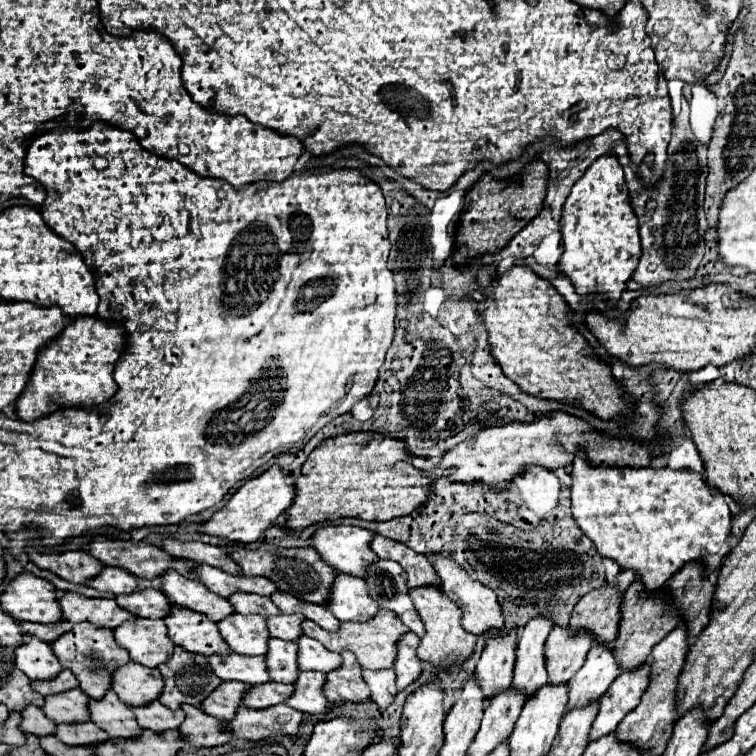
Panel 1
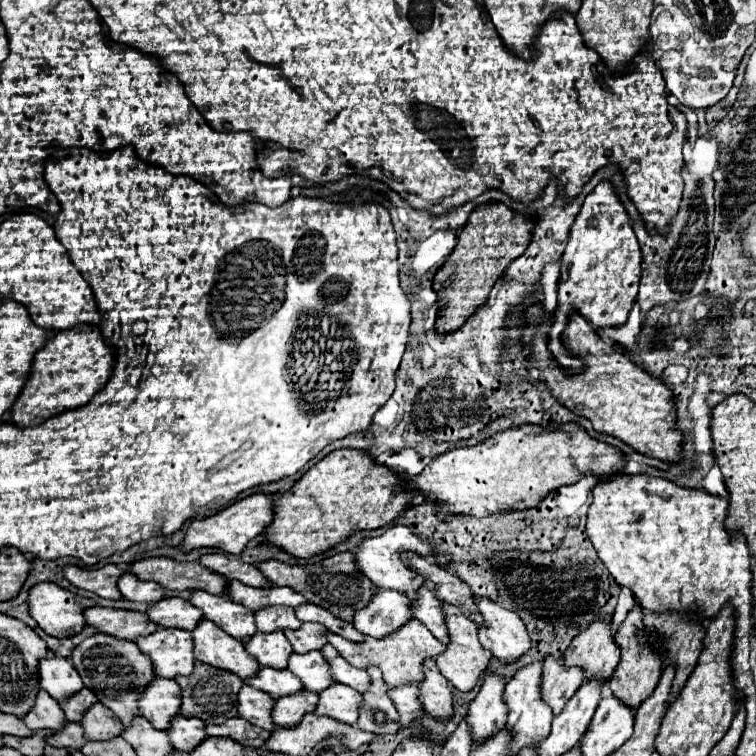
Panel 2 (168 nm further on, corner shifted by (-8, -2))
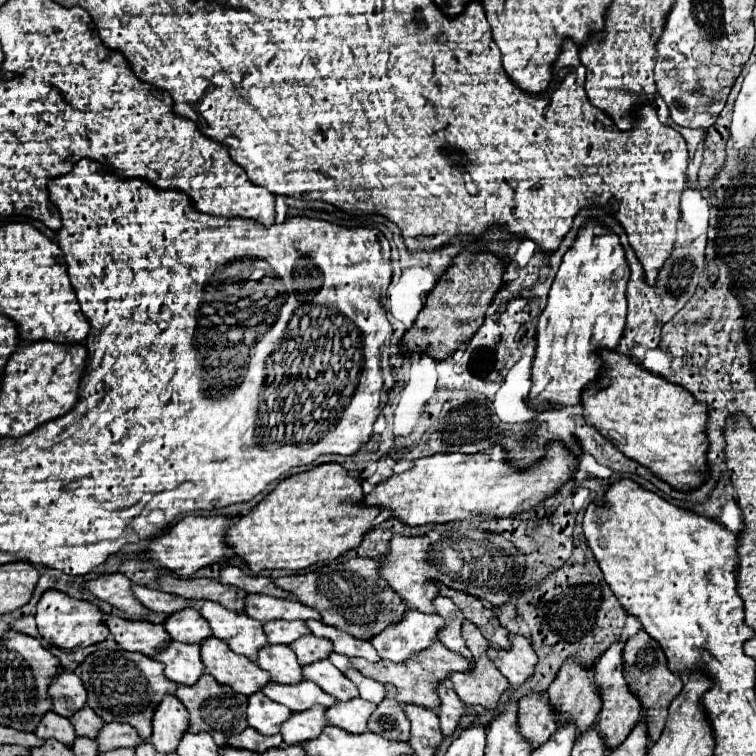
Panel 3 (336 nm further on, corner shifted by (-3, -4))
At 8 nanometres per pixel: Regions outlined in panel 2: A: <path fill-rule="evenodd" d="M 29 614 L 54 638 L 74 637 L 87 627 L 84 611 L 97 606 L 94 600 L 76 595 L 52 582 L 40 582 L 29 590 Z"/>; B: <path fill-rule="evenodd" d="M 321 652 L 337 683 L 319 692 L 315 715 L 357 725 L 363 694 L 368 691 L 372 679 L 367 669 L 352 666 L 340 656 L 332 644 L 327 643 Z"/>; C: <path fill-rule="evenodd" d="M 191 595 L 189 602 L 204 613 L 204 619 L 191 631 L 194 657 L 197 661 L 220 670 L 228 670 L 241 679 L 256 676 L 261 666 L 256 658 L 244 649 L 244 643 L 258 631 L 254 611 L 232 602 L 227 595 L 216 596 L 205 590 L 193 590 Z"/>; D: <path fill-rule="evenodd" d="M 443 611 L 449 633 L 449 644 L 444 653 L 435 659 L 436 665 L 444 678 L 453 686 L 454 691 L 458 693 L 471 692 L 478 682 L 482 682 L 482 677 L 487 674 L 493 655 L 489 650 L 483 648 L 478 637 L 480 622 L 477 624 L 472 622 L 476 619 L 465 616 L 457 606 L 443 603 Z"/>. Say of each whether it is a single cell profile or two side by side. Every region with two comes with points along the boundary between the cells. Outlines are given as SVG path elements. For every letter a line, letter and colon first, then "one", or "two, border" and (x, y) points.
A: one
B: two, border (337, 683), (348, 685), (362, 694)
C: two, border (204, 619), (211, 620), (243, 643)
D: one

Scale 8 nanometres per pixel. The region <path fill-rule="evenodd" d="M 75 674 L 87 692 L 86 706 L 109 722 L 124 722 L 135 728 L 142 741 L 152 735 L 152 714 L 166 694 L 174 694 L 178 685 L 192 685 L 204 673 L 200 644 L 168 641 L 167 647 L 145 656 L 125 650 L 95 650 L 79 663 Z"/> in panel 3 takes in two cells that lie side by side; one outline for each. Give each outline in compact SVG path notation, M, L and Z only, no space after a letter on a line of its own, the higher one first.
M168 641L167 647L150 655L156 662L164 664L163 674L178 685L192 685L204 673L200 661L200 644Z
M95 650L79 663L75 674L83 682L87 692L86 706L97 716L109 722L124 722L135 728L142 741L152 735L152 714L166 694L174 694L178 684L163 674L164 664L150 656L125 650Z

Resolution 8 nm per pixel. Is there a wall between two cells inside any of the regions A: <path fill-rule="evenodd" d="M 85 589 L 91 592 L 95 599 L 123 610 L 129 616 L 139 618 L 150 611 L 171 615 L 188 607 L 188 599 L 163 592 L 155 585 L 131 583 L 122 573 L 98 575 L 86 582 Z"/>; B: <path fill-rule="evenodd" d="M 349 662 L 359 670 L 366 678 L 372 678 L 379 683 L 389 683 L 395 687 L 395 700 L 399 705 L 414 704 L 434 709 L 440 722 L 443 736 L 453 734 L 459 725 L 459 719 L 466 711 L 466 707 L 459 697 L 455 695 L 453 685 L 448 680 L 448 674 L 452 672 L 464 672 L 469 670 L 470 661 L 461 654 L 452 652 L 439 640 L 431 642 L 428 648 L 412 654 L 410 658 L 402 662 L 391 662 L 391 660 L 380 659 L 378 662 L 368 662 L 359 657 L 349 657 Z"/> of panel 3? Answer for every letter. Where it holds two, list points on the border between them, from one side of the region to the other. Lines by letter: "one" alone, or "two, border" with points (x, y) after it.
A: two, border (132, 583), (130, 591), (150, 610)
B: two, border (447, 679), (444, 678), (435, 685), (435, 692), (439, 700), (435, 709)

